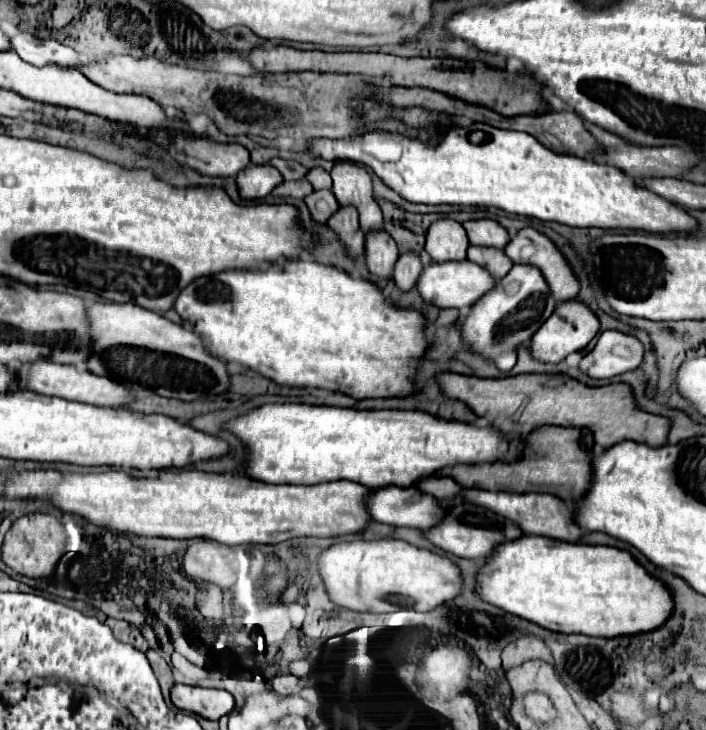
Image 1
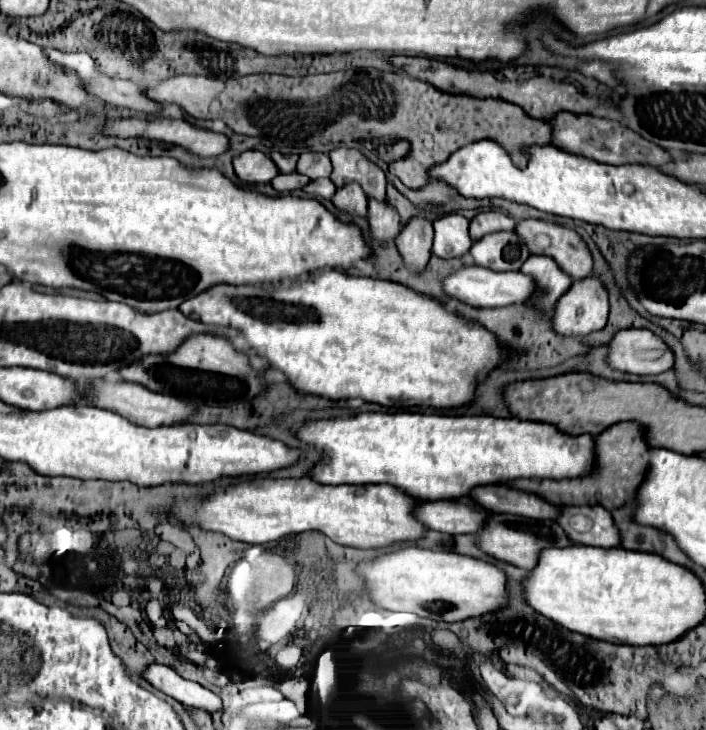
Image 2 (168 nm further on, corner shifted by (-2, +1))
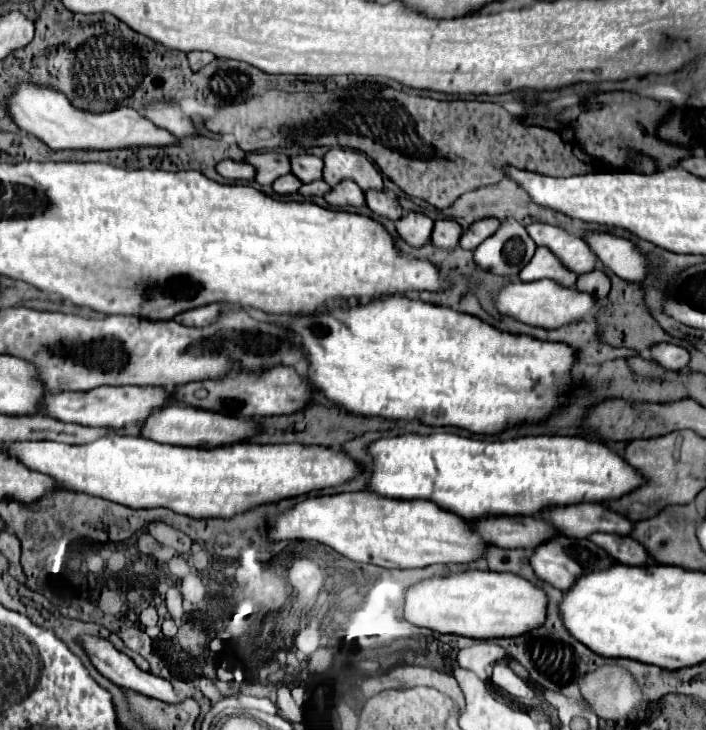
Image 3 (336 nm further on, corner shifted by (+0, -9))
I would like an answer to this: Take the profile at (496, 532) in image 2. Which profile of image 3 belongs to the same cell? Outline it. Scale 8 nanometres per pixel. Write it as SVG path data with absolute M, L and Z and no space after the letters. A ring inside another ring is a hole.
M557 534L549 540L545 540L543 544L535 546L531 558L529 558L529 564L535 572L535 576L543 582L549 582L551 586L559 588L561 592L567 590L573 580L581 574L587 574L591 570L603 570L603 568L609 568L611 564L615 564L613 558L609 558L599 546L595 546L591 540L587 538L567 538L563 534Z

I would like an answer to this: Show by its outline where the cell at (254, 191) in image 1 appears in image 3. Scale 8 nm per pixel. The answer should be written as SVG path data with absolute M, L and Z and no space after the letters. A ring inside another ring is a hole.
M223 160L217 164L217 172L223 176L223 178L229 178L229 180L247 180L251 182L257 174L257 170L247 164L247 162L233 162L233 160Z

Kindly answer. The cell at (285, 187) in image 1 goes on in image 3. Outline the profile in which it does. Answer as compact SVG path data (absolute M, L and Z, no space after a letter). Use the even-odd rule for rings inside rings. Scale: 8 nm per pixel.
M285 174L285 176L281 176L281 178L277 178L277 180L273 182L273 190L275 190L277 194L281 194L281 196L295 194L301 186L303 186L303 182L301 182L297 176L293 176L293 174Z

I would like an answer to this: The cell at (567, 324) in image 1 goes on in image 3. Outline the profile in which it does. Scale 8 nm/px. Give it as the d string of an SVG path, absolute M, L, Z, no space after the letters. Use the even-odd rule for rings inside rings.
M593 270L589 274L581 274L577 278L575 290L585 292L585 294L591 294L591 296L595 296L597 302L601 302L609 294L609 278L605 276L603 270Z

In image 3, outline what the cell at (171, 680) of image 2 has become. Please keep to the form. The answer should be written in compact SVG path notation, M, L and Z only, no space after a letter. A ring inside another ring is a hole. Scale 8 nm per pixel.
M83 636L81 638L93 666L111 682L115 682L117 686L125 688L125 690L133 690L139 692L143 696L151 696L169 704L177 704L181 702L181 698L175 694L173 686L151 674L151 672L143 672L135 666L135 662L121 654L119 650L115 650L111 646L111 642L103 640L103 638L93 638L93 636Z

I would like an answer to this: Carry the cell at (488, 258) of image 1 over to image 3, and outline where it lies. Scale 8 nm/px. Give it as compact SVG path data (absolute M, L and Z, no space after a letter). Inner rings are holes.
M509 218L501 224L501 228L489 236L481 246L475 248L473 260L483 270L497 274L497 276L519 276L521 268L533 258L535 242L529 238L527 230Z

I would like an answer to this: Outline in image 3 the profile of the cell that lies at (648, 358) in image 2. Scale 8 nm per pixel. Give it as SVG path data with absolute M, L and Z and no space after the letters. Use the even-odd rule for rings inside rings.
M675 344L651 346L651 356L657 366L661 366L663 370L671 370L671 372L685 370L687 362L689 362L689 352Z

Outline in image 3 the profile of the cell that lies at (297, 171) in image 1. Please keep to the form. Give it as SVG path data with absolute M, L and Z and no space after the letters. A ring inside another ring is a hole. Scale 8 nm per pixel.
M247 154L245 162L251 162L257 166L257 176L255 180L259 184L273 184L279 176L291 172L289 158L285 154Z

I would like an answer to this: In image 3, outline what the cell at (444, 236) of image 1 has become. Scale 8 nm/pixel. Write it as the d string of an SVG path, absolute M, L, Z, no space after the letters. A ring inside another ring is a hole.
M437 220L431 234L431 244L441 250L455 250L459 246L461 234L463 228L455 220Z

